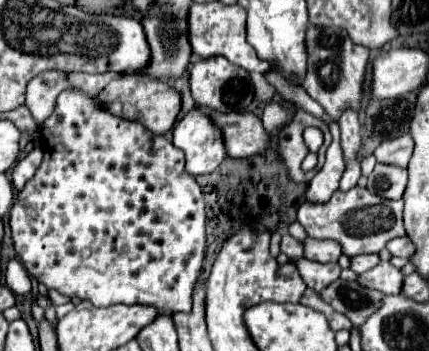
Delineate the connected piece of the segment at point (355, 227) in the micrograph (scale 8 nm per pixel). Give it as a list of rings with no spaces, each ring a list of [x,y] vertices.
[[[354,187],[346,193],[336,191],[332,199],[324,205],[304,201],[300,205],[300,213],[296,213],[296,221],[304,227],[306,235],[312,239],[334,239],[340,243],[342,253],[348,257],[360,253],[378,253],[384,249],[386,239],[394,239],[404,235],[402,227],[402,201],[386,201],[364,187]]]

